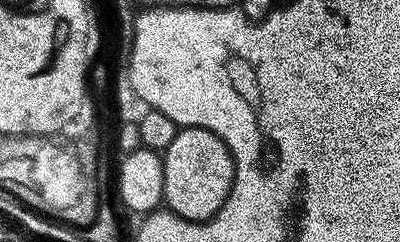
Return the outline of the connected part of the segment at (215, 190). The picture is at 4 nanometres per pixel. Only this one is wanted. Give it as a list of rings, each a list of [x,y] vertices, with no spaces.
[[[188,126],[179,129],[162,154],[165,209],[189,222],[207,222],[228,200],[234,183],[234,157],[226,141],[210,130]]]

